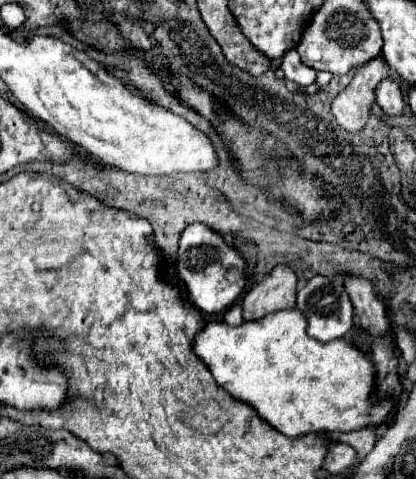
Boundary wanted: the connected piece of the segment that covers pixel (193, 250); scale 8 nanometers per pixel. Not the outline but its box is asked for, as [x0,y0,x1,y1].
[177,222,245,314]

